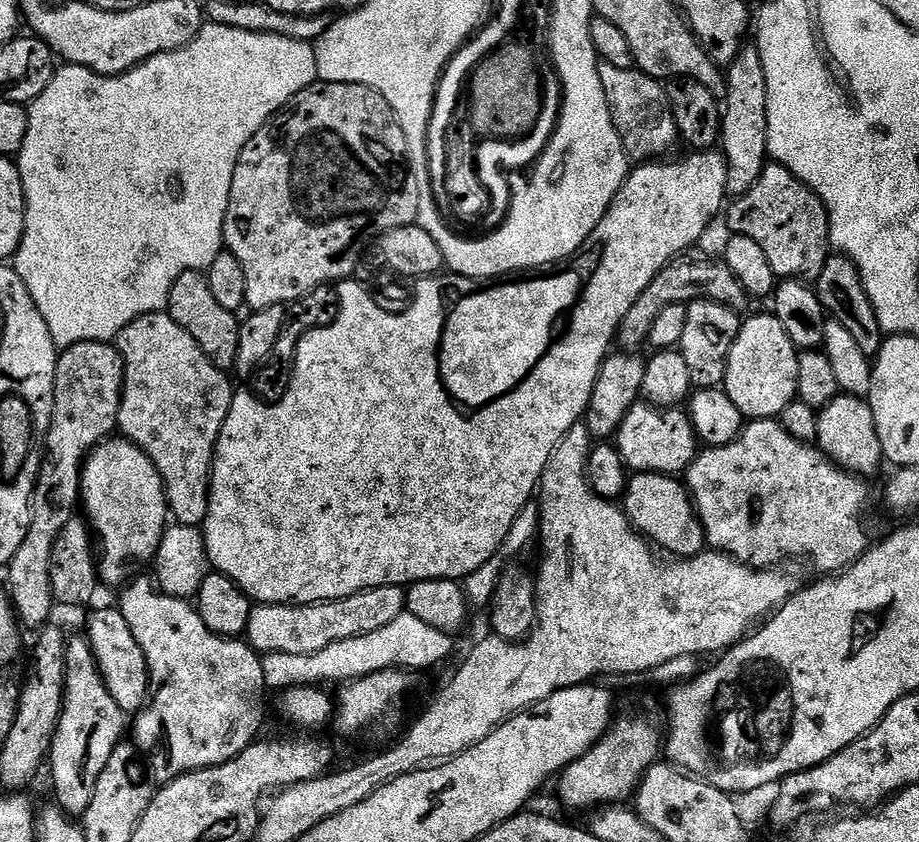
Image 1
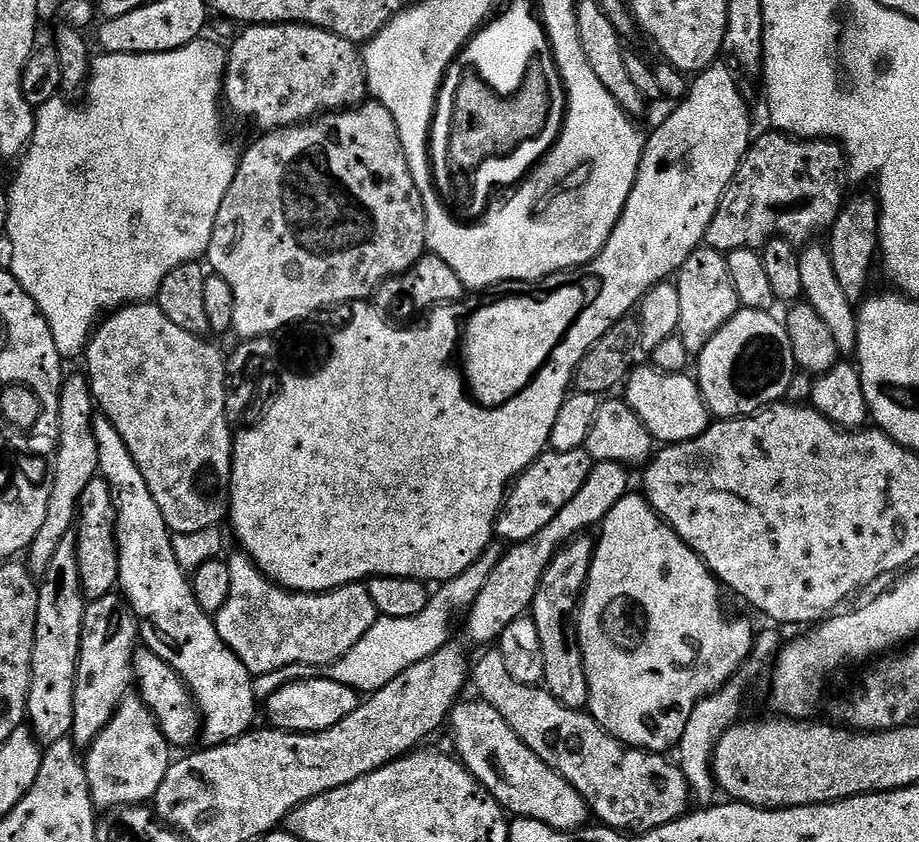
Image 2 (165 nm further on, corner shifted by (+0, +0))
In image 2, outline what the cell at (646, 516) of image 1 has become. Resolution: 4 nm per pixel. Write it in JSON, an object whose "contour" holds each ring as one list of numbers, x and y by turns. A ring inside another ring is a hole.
{"contour":[[629,494,622,497,618,506,614,506,614,510,610,510,610,514,604,519,599,532,600,536,598,535,596,550,592,554,592,565,584,587,584,595,580,597,580,606,576,610,576,639,580,641,584,673,586,682,590,686,587,711,615,740,629,749,668,754,671,753,671,748,673,751,679,745,682,730,686,730,686,722,690,722,690,714,694,714,694,706,698,706,702,698,718,691,744,665,744,661,752,652,754,631,752,632,751,626,746,621,728,618,728,612,724,609,725,593,722,591,720,581,706,567,702,557,652,509,652,505,644,499,643,495]]}

